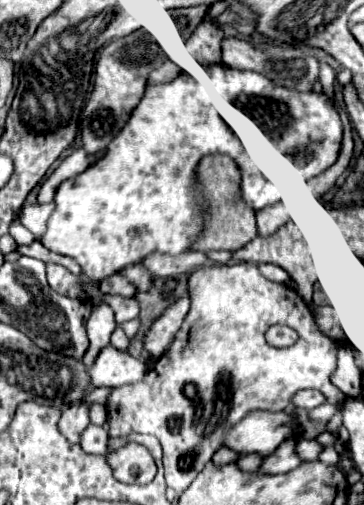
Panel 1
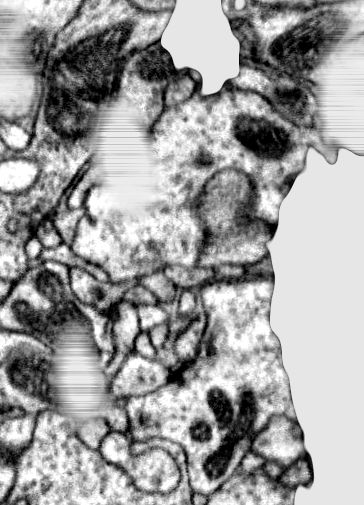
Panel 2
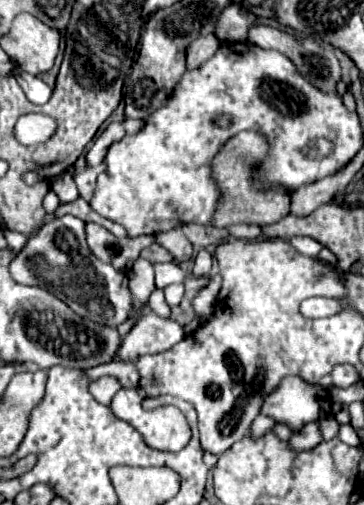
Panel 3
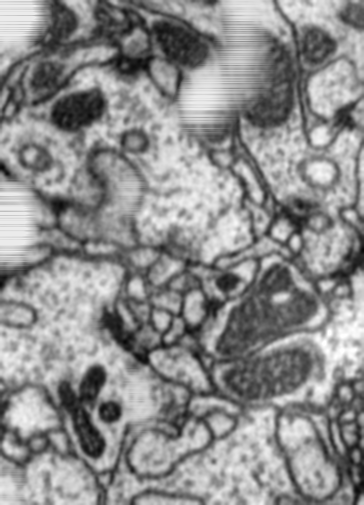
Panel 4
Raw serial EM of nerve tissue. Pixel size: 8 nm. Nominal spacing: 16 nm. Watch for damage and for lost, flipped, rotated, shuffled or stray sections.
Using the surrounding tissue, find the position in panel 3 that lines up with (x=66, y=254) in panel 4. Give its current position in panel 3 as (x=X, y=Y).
(x=275, y=240)

